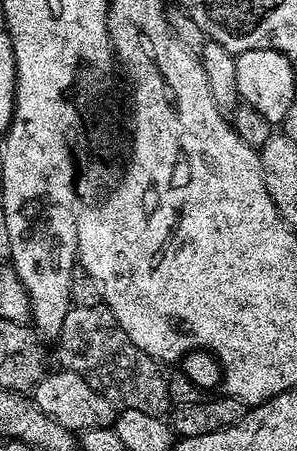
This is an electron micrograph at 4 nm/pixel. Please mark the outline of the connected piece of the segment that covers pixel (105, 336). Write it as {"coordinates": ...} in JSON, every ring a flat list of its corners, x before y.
{"coordinates":[[106,304,71,307,65,314,65,322,61,322,61,334,54,344,55,352,59,355,60,369,81,374,81,378,85,378,85,382,89,382,93,390,109,398,112,404,120,409,141,410,141,414,163,416,172,407,167,385,168,373,163,372,164,365,149,354,145,354,145,350,133,346,133,342,129,342,129,334,121,330,117,318,113,318,113,310,109,310]]}

